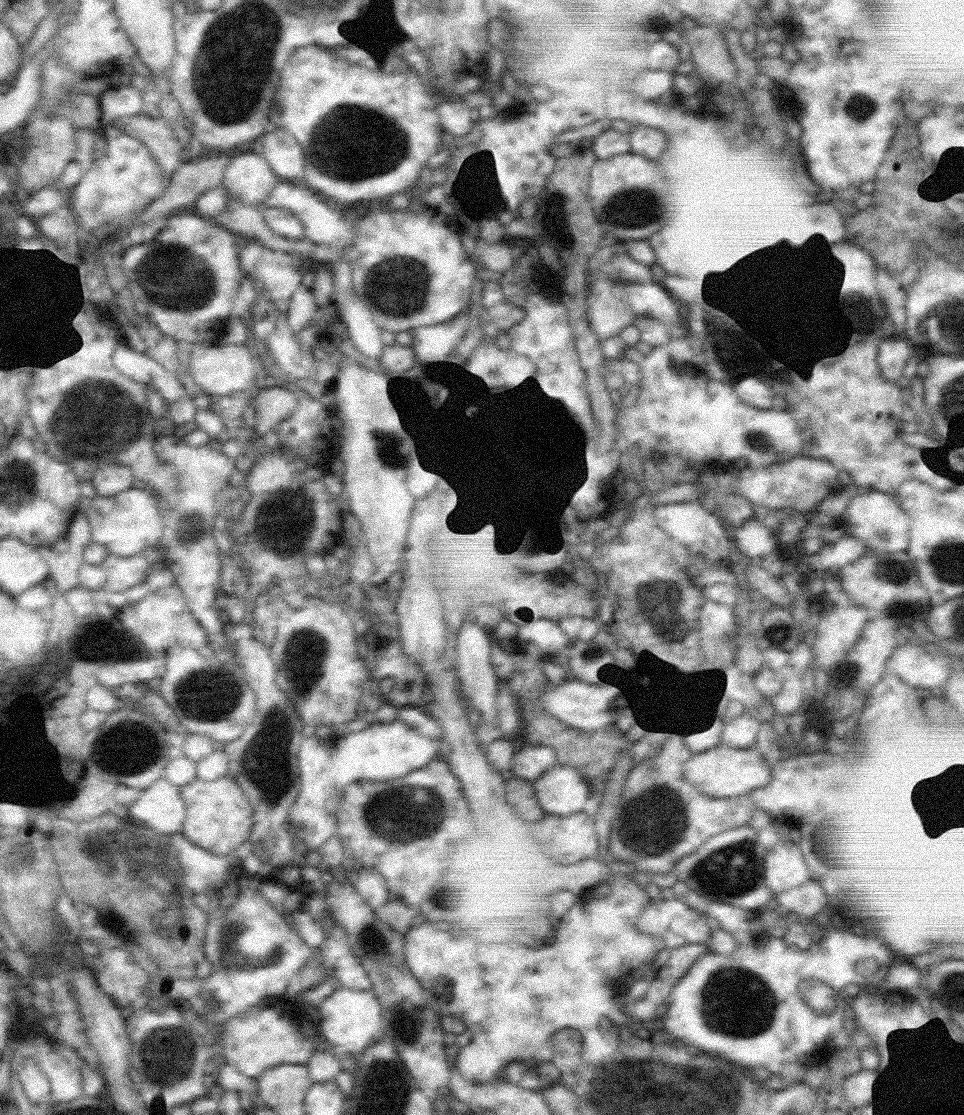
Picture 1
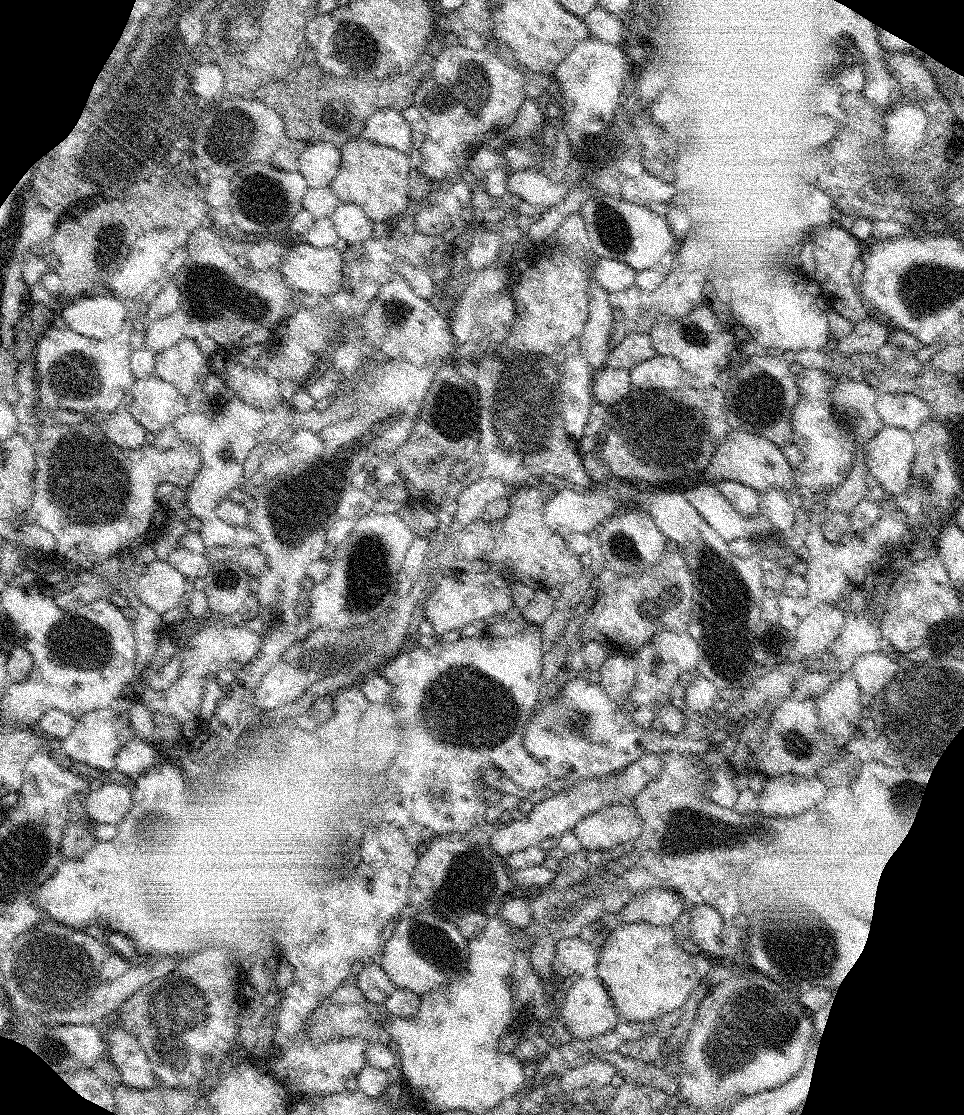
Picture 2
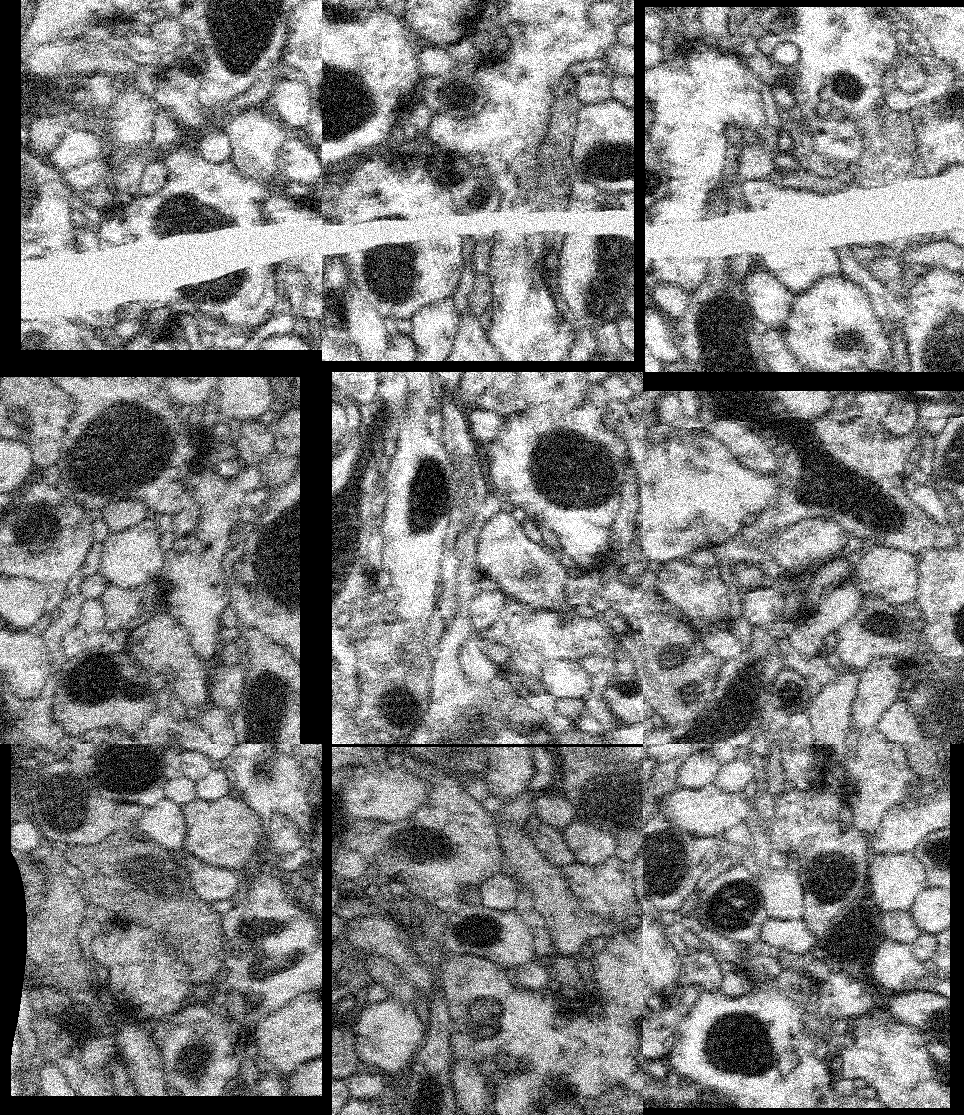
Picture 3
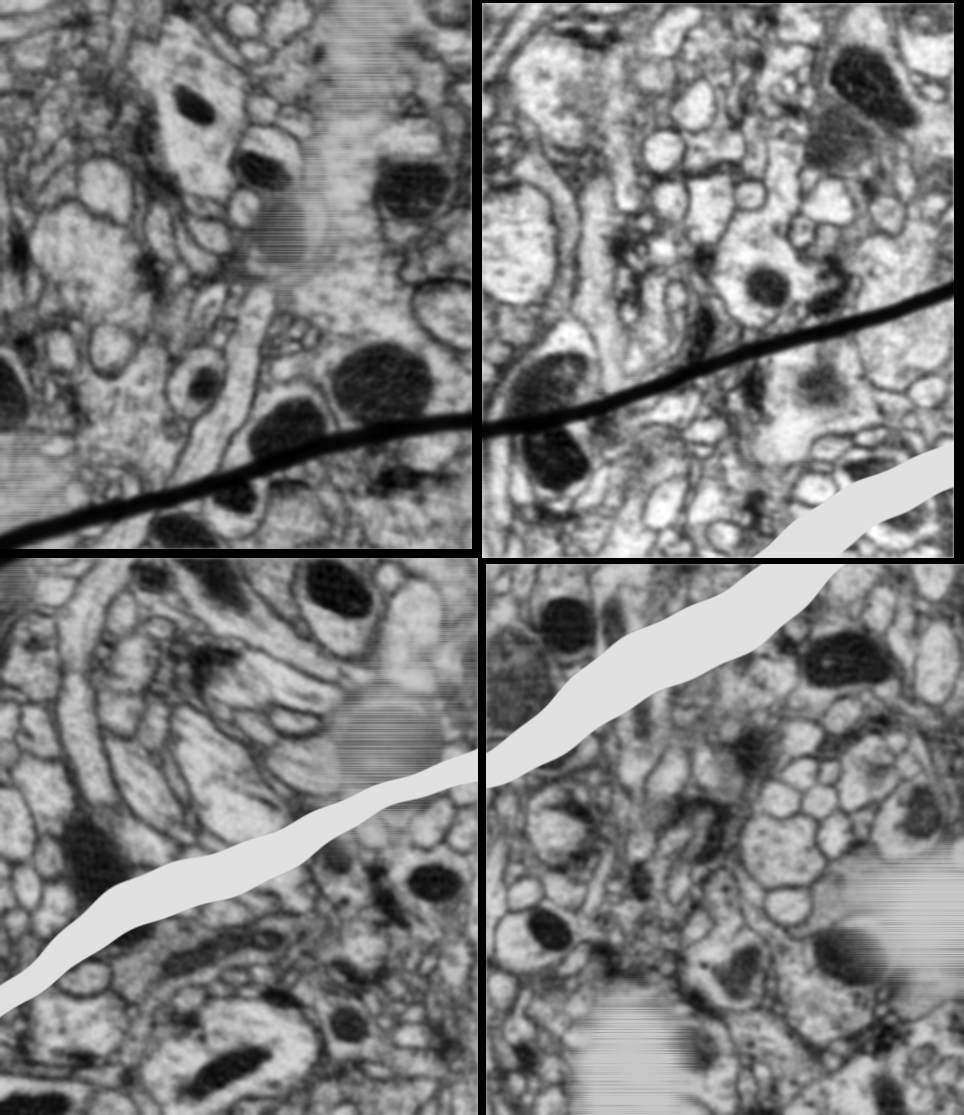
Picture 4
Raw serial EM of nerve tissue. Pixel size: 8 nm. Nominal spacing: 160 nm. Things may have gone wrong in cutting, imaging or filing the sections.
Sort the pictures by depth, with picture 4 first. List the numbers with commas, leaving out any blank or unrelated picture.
4, 2, 3, 1

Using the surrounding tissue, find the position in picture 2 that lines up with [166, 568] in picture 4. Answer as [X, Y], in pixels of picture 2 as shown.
[757, 644]

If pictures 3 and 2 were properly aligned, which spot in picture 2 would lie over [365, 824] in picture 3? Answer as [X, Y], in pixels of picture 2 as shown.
[488, 281]

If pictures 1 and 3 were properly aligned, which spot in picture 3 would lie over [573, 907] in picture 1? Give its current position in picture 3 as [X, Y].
[610, 954]

